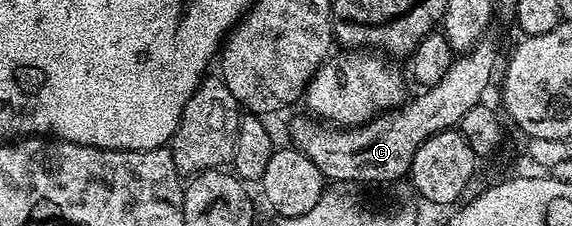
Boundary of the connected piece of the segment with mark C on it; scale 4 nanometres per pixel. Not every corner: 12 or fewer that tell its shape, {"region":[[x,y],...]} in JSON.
{"region":[[483,37],[419,99],[358,127],[314,117],[289,142],[338,185],[394,183],[457,128],[499,67]]}

